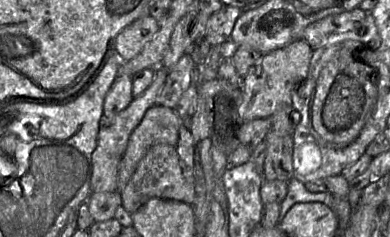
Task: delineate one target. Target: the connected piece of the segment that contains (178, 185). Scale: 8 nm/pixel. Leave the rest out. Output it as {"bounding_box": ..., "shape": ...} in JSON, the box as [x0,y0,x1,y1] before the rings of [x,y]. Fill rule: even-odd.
{"bounding_box":[121,143,195,215],"shape":[[[164,143],[155,144],[138,163],[134,174],[121,191],[121,198],[122,206],[131,215],[151,198],[178,200],[193,206],[195,185],[185,179],[176,148]]]}

